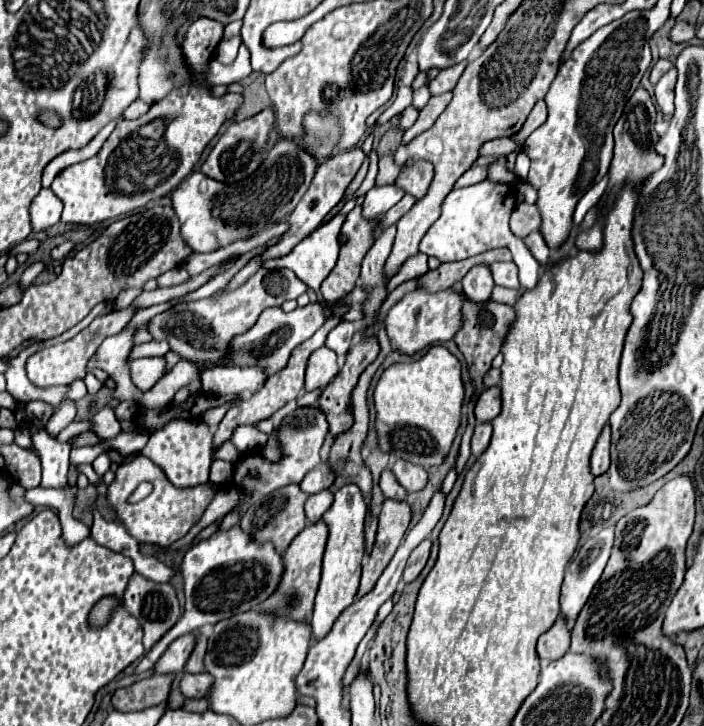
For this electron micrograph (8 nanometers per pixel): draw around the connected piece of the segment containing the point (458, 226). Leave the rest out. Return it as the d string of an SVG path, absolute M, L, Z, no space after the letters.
M480 181L476 185L450 191L442 203L440 217L432 223L432 227L426 231L426 235L420 241L420 253L432 255L442 263L446 263L446 261L468 259L472 255L478 255L496 247L508 247L514 257L514 263L518 265L522 289L532 289L540 275L540 263L532 257L524 241L510 231L510 225L508 225L510 211L516 203L516 195L518 195L516 185L502 185L502 183L488 183L488 181Z

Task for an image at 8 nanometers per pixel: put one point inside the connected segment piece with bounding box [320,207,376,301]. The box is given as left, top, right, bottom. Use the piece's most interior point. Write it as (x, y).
(359, 233)

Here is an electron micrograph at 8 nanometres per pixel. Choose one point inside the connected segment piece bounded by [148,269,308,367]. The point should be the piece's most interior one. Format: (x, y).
(199, 331)

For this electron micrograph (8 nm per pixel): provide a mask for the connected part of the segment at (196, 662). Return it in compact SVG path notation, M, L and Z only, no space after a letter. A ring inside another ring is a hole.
M196 633L196 645L188 657L188 663L186 663L186 671L204 671L204 653L206 653L206 637Z

